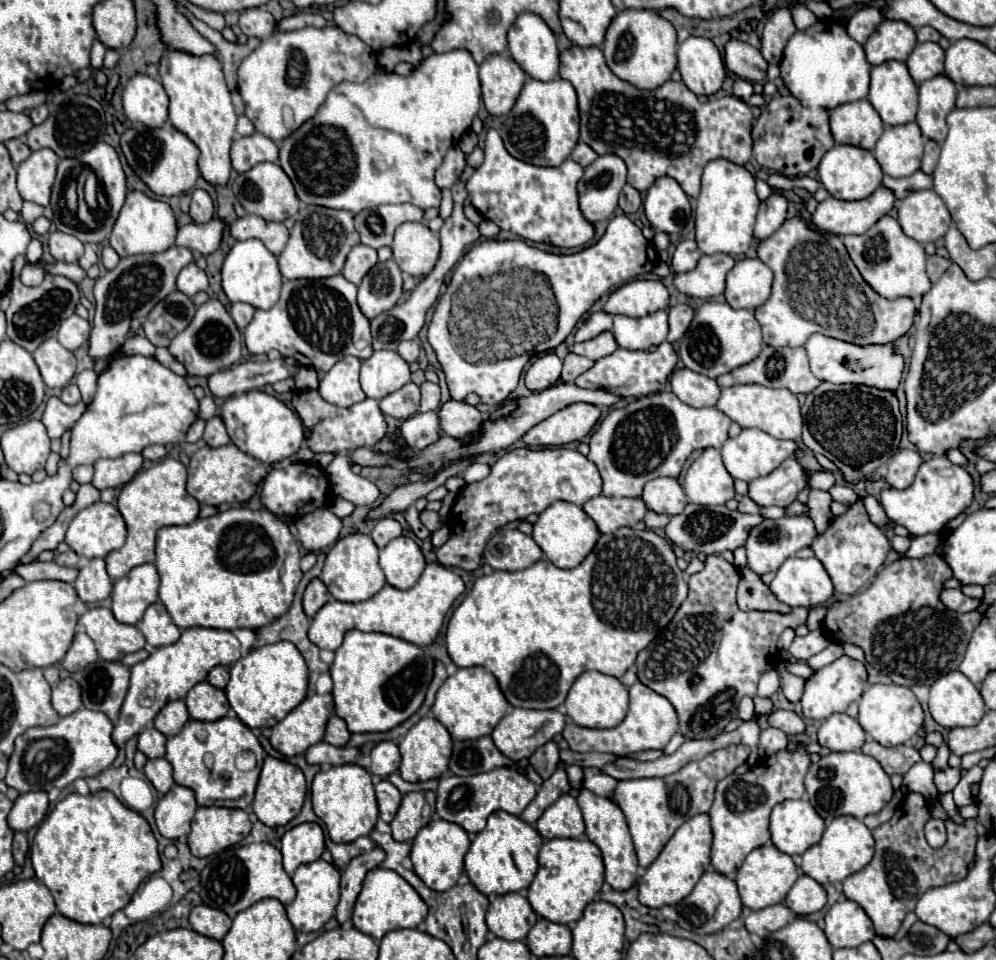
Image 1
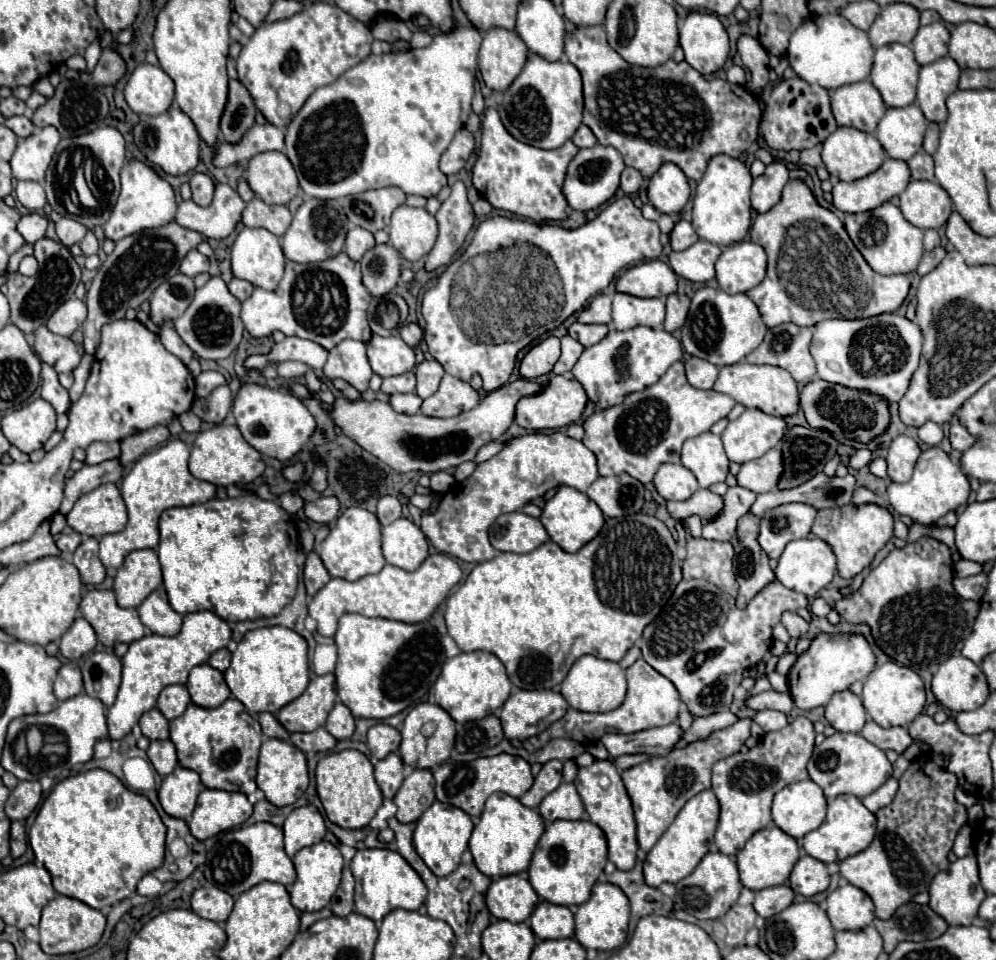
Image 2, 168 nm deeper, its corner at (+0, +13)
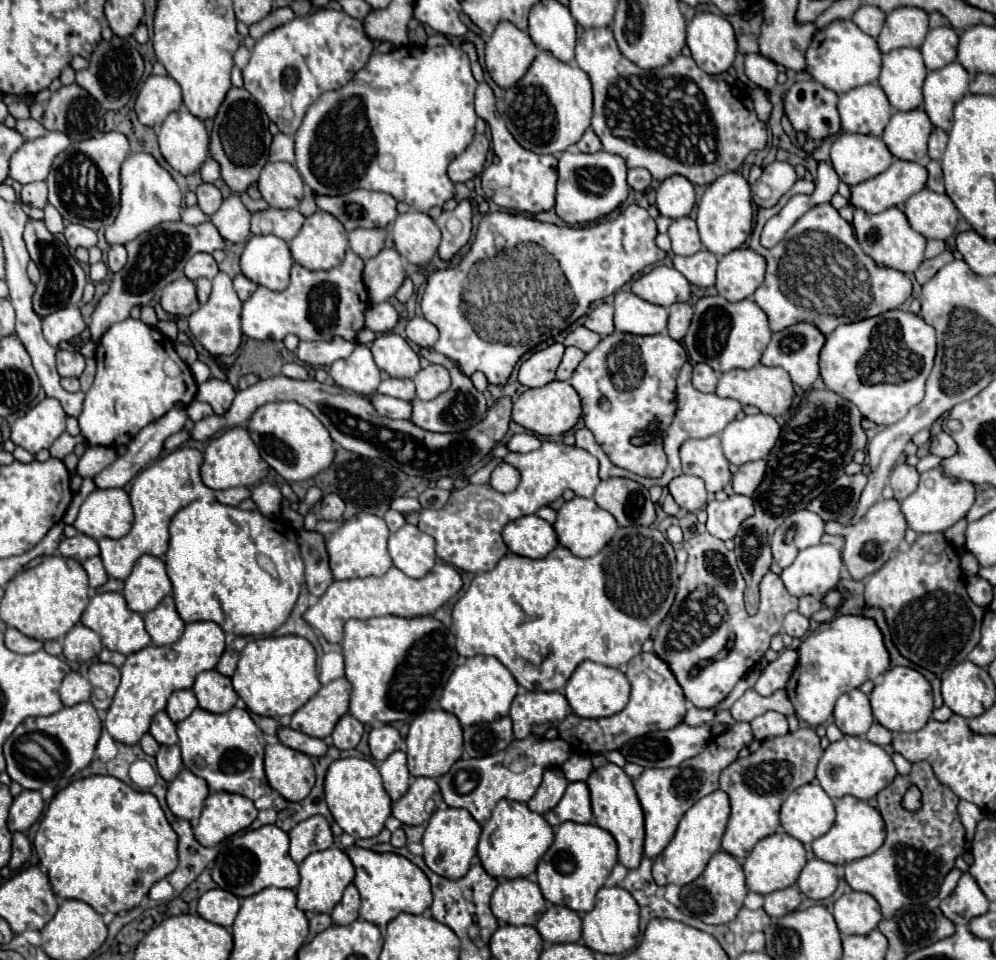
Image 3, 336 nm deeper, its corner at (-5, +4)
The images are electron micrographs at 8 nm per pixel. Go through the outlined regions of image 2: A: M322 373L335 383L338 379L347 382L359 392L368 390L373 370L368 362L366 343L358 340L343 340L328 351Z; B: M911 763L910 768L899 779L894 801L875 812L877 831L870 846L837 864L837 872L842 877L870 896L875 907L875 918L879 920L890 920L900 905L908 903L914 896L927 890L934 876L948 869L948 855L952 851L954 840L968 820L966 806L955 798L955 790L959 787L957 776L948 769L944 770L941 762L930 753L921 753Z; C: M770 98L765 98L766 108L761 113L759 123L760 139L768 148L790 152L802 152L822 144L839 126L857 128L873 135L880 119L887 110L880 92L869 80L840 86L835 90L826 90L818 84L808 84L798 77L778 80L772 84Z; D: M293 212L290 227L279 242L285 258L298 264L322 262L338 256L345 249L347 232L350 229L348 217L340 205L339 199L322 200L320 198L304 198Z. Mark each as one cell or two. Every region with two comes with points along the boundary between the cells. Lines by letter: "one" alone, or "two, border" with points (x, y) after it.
A: one
B: one
C: two, border (829, 91), (830, 108), (835, 121), (839, 125)
D: one

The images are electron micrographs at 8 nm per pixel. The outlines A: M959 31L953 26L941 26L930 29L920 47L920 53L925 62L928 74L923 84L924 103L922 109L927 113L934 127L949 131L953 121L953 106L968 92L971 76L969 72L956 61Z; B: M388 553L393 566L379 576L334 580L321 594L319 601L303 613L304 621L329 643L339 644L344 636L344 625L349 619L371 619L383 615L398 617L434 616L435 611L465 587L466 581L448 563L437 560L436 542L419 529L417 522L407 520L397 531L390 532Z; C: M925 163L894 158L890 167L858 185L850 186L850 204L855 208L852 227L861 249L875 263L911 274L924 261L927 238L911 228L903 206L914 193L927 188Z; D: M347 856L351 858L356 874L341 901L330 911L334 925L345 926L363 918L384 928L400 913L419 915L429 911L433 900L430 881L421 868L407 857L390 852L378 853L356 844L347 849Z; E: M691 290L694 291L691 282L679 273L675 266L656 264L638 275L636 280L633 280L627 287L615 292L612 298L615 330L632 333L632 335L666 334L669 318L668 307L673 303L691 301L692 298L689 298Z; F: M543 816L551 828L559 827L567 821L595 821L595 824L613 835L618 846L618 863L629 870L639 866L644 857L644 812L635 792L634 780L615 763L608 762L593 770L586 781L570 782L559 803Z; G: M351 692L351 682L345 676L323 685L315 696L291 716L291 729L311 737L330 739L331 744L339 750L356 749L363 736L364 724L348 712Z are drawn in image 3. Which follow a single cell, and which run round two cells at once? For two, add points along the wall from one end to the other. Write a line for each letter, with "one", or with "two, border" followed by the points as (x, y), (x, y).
A: two, border (955, 61), (953, 60), (939, 68), (928, 70)
B: two, border (437, 560), (419, 578), (411, 577), (396, 566), (393, 566)
C: two, border (902, 207), (899, 205), (889, 206), (876, 213), (867, 212), (863, 208), (855, 208)
D: two, border (351, 884), (359, 895), (358, 915), (360, 917)
E: two, border (628, 285), (638, 296), (667, 308)
F: two, border (586, 781), (590, 801), (594, 820)
G: two, border (348, 712), (334, 725), (328, 736), (329, 738)

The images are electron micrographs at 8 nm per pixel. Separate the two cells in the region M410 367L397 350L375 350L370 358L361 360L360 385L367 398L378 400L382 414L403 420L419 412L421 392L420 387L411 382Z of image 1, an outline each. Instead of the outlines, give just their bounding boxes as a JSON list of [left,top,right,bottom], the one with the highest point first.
[[359,350,411,399],[378,382,420,420]]

